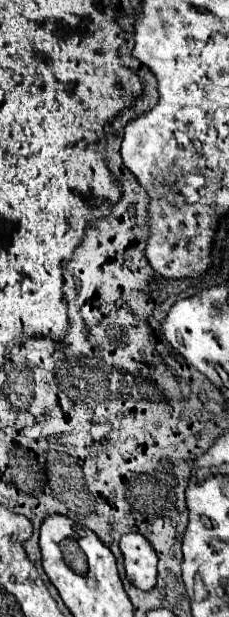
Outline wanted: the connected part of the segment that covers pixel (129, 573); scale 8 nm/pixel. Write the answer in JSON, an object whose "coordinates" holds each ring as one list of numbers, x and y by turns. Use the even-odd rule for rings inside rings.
{"coordinates":[[128,533,120,539,120,549,124,555,124,567,128,581,140,589,150,591,156,585,156,551,150,541,140,533]]}

